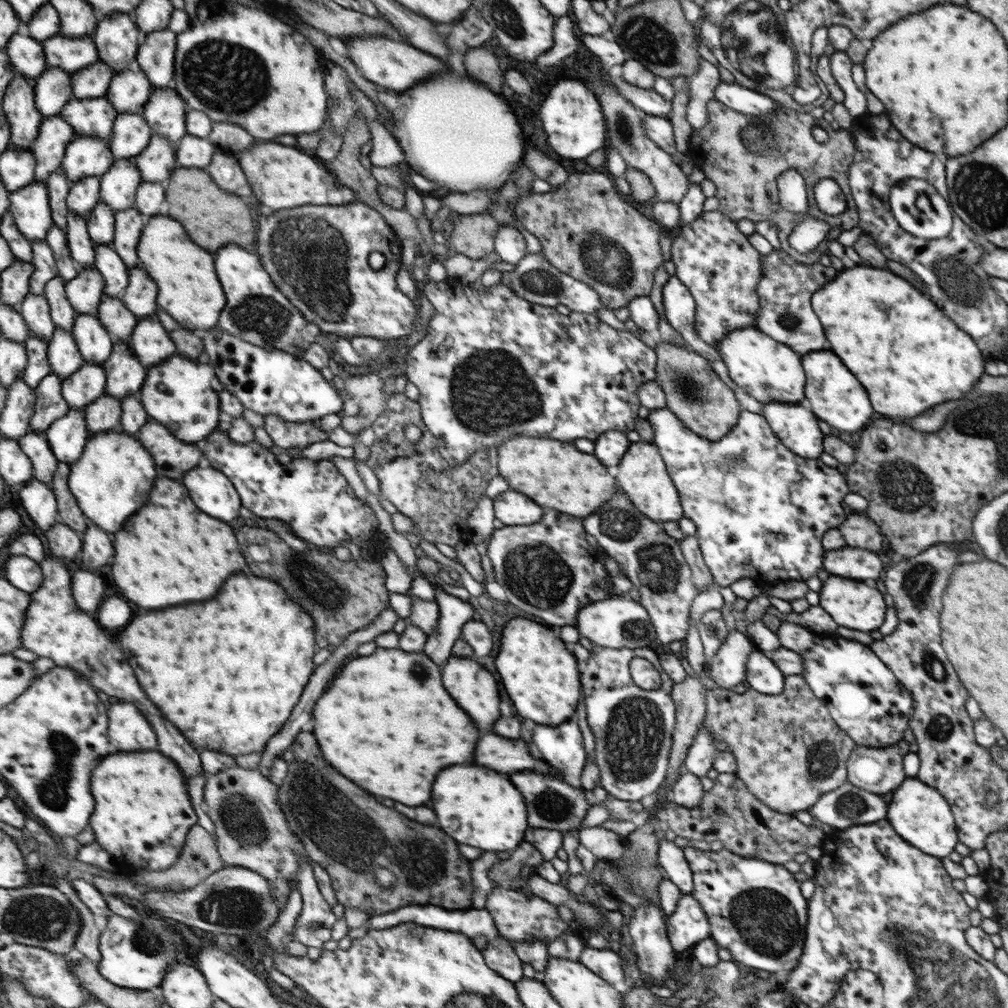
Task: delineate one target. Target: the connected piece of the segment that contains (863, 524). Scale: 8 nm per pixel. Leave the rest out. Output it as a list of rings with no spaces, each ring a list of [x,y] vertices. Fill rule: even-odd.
[[[851,512],[849,518],[841,524],[839,532],[847,546],[851,548],[869,548],[869,552],[877,552],[883,544],[883,538],[873,524],[873,520],[867,520],[867,516],[859,512]]]

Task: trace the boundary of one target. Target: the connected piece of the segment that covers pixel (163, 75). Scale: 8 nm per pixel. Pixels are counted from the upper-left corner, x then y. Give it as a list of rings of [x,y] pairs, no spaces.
[[[168,28],[142,36],[136,65],[149,76],[154,89],[167,88],[175,78],[177,37]]]

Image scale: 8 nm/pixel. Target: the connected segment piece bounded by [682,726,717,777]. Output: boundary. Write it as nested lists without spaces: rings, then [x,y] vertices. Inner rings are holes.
[[[699,726],[693,739],[694,742],[689,746],[682,765],[685,766],[685,772],[689,772],[693,776],[705,776],[705,773],[712,768],[713,756],[717,752],[711,744],[711,739],[715,738],[711,736],[711,731],[707,732],[702,726]]]

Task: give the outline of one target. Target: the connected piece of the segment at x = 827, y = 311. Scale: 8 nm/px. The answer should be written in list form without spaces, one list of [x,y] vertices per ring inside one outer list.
[[[857,266],[841,272],[833,284],[825,284],[825,288],[813,296],[813,308],[817,308],[817,316],[821,316],[825,332],[829,332],[831,352],[837,352],[837,356],[849,364],[849,372],[869,388],[873,408],[887,418],[915,418],[935,404],[969,396],[969,390],[973,390],[986,373],[985,354],[967,332],[945,318],[921,292],[887,270]]]

